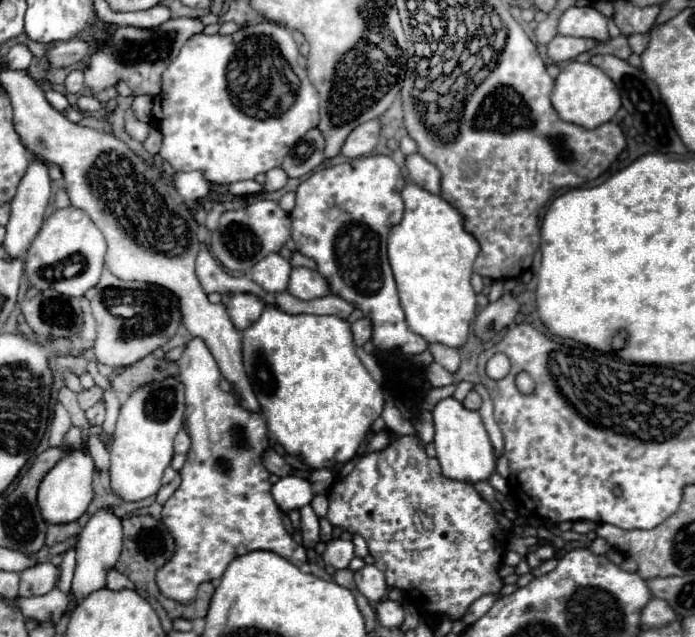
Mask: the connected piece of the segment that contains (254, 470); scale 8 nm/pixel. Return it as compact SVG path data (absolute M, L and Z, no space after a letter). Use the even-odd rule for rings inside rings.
M191 339L187 343L187 349L183 357L177 361L179 365L179 379L185 387L185 431L191 437L191 449L187 453L187 461L183 465L181 473L181 485L175 489L175 493L167 499L161 511L161 521L167 527L167 531L175 539L175 553L171 559L165 561L163 567L157 569L155 581L159 591L177 603L193 603L197 597L197 589L203 581L215 581L221 579L227 565L249 551L265 549L273 551L293 565L303 565L307 561L307 553L301 545L297 545L291 535L285 531L283 517L285 513L277 507L277 503L271 497L271 483L269 483L269 471L263 465L263 455L269 447L267 431L265 431L265 419L255 413L243 409L237 399L231 393L221 391L219 387L219 367L211 355L211 351L201 343L201 339ZM221 461L227 461L227 471L221 469Z

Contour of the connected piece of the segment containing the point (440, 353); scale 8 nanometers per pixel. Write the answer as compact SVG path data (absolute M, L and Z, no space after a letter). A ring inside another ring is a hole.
M433 343L429 345L429 351L433 353L435 361L439 365L443 365L447 371L455 373L461 365L461 357L459 357L459 351L453 349L453 347L447 347L447 345L441 345L441 343Z

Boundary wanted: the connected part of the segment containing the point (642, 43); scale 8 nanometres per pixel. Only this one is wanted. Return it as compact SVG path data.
M637 33L637 35L629 35L627 39L629 39L629 45L631 45L633 53L641 55L641 53L645 51L647 43L649 43L649 33Z

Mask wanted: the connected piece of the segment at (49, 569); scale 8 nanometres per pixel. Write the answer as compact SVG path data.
M45 561L37 567L29 567L29 571L21 573L21 585L19 585L19 597L33 597L33 595L45 595L49 593L59 579L59 567Z

